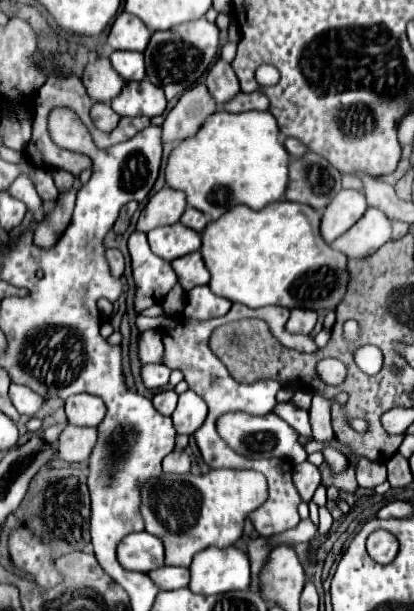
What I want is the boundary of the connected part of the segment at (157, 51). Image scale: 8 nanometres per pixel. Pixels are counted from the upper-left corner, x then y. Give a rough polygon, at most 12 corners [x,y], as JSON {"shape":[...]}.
{"shape":[[205,18],[155,32],[147,78],[167,100],[197,84],[219,56]]}

